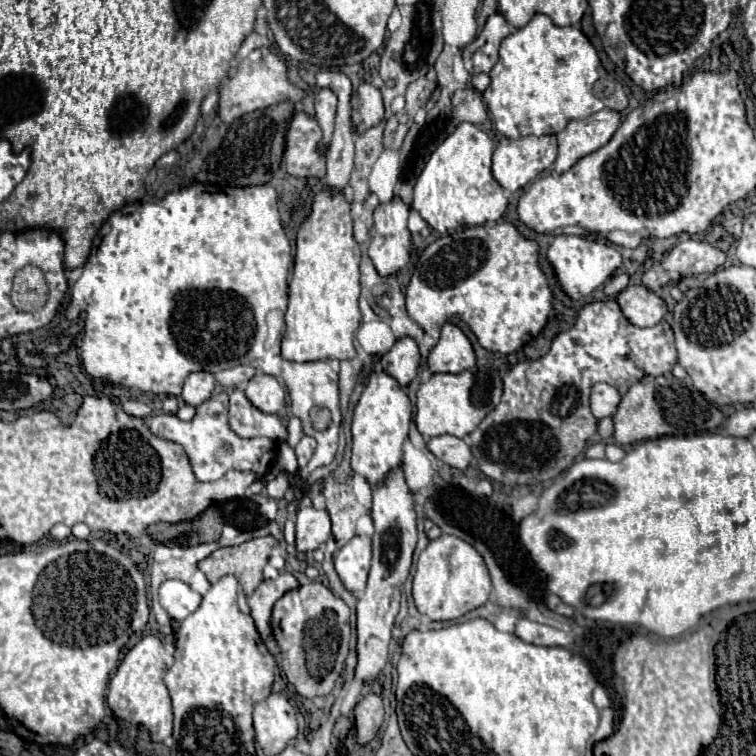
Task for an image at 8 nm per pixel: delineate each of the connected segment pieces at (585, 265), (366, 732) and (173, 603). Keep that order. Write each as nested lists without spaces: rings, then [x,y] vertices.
[[[556,236],[546,252],[546,258],[558,278],[560,288],[572,300],[580,300],[592,294],[622,264],[622,256],[614,246],[598,242],[598,240],[586,240],[582,236]]]
[[[368,694],[362,702],[358,702],[358,706],[354,710],[354,716],[356,716],[358,742],[368,744],[376,736],[382,720],[384,720],[382,700],[376,694]]]
[[[166,580],[160,586],[160,606],[176,622],[182,622],[188,614],[192,614],[200,606],[200,600],[202,596],[192,592],[190,586],[180,580]]]

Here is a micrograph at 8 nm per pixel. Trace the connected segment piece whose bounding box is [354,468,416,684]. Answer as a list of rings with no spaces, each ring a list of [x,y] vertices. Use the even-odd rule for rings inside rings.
[[[402,468],[390,470],[386,480],[380,486],[372,488],[374,492],[374,506],[372,518],[376,532],[372,536],[372,568],[368,574],[368,584],[364,594],[358,598],[356,606],[356,634],[358,634],[358,664],[356,664],[356,680],[364,684],[374,684],[382,668],[388,660],[388,644],[392,638],[394,618],[400,608],[400,594],[402,584],[410,574],[412,566],[412,552],[416,546],[416,512],[414,512],[414,498],[406,486],[402,476]]]

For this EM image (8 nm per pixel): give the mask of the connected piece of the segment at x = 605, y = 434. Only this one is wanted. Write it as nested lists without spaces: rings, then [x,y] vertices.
[[[602,418],[598,420],[598,434],[604,442],[612,440],[612,434],[614,434],[614,424],[612,424],[612,418]]]

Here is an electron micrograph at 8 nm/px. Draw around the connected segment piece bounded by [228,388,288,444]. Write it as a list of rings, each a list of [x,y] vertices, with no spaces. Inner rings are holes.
[[[234,388],[230,394],[230,408],[228,408],[228,422],[232,432],[242,438],[274,438],[274,442],[286,442],[288,430],[282,424],[280,416],[264,414],[256,410],[240,388]]]

